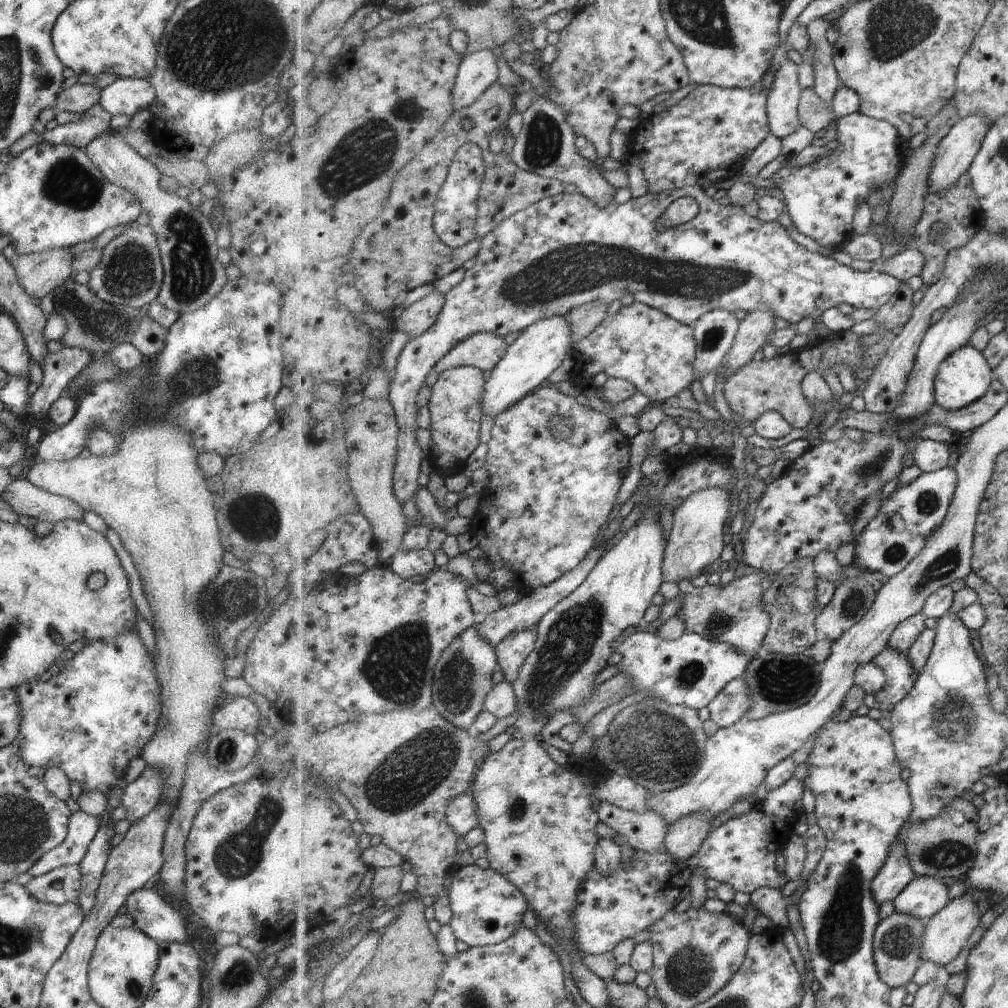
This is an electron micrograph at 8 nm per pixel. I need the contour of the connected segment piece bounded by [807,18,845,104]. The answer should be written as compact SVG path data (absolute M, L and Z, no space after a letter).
M813 19L808 25L810 42L814 49L812 64L815 69L815 92L825 101L831 104L835 93L845 87L834 63L834 45L829 43L825 32L830 27L830 22Z

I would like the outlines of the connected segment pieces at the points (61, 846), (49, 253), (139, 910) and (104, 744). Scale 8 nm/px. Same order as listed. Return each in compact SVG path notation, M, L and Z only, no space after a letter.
M80 810L74 812L68 820L67 836L57 846L43 853L42 857L26 870L27 876L38 877L58 866L78 865L100 825L98 817Z
M8 243L1 252L11 263L23 290L40 299L65 279L73 276L70 247L53 247L41 252L19 254Z
M150 886L133 891L124 904L134 928L156 943L167 941L189 944L185 922L179 911L163 901Z
M135 629L124 631L109 643L105 640L85 640L85 646L82 650L73 654L70 659L65 659L63 668L58 674L51 675L48 680L35 679L34 681L22 682L21 685L14 687L13 690L16 692L20 708L20 725L15 742L20 746L21 760L27 766L43 767L45 770L52 766L60 768L69 781L79 784L81 790L98 790L104 795L108 794L111 787L119 784L129 760L140 756L143 746L151 738L151 732L155 730L155 722L157 722L157 716L159 716L159 686L155 682L155 670L153 670L151 658L147 654L147 650L143 648L143 643L139 640Z

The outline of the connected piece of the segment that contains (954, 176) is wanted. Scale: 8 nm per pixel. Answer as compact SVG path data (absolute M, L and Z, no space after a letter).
M971 115L961 120L949 131L949 134L939 143L938 151L928 178L928 190L939 193L950 189L968 172L974 164L975 157L982 149L984 138L987 136L991 123L982 115Z

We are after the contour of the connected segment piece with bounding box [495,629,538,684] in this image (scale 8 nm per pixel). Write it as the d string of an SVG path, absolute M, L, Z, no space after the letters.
M525 629L509 634L495 647L505 680L512 684L527 657L537 648L537 642L538 633Z

